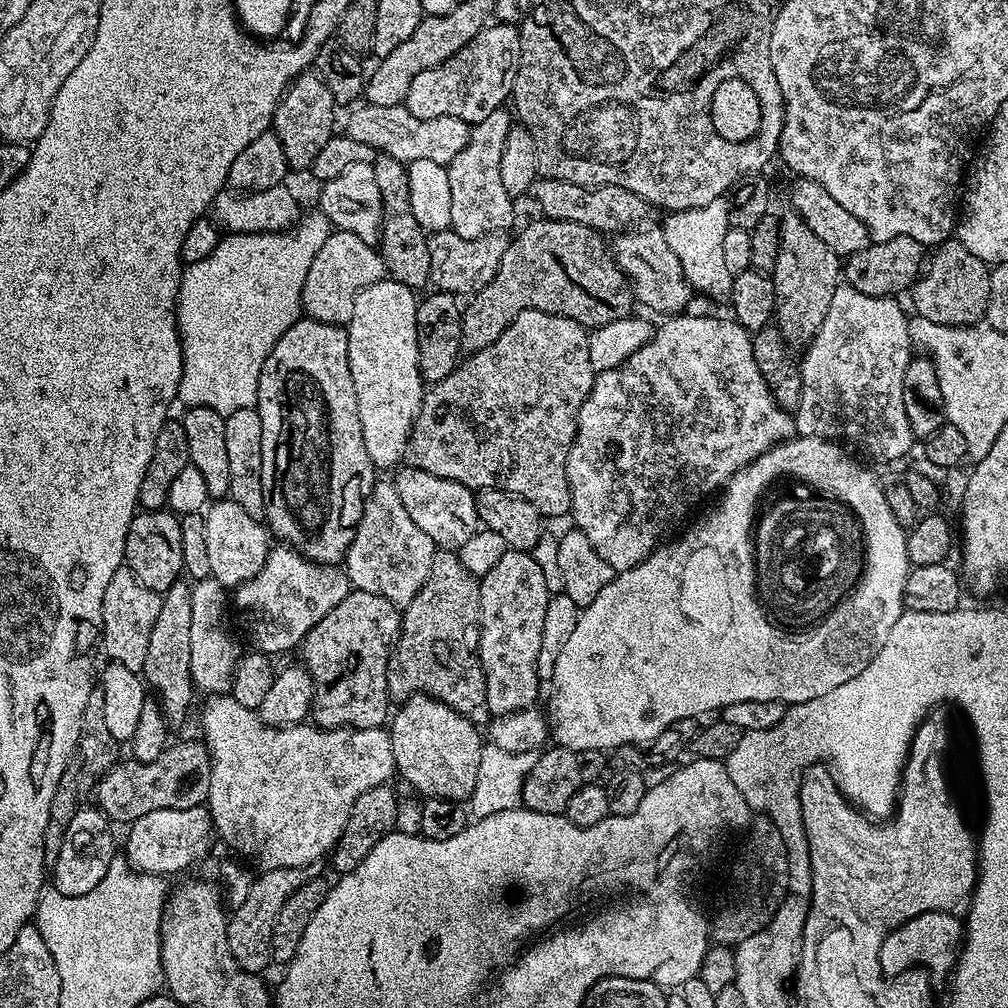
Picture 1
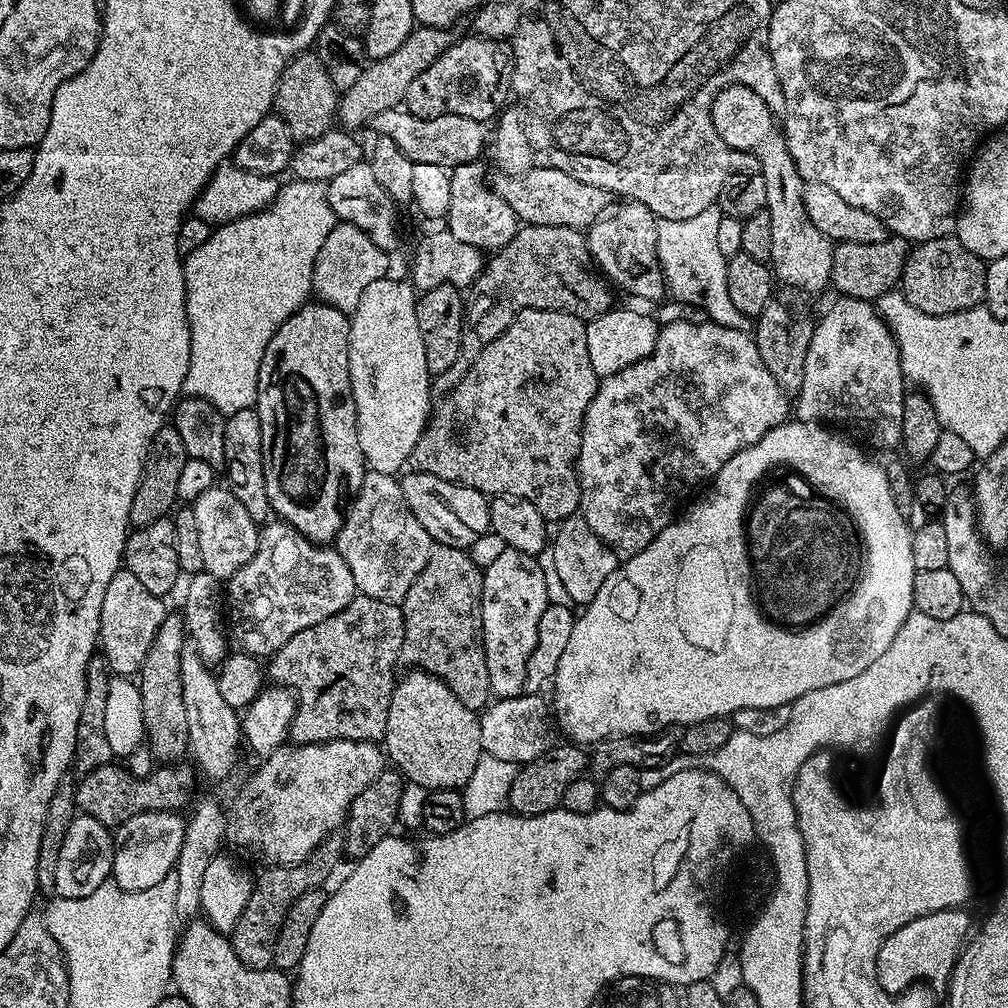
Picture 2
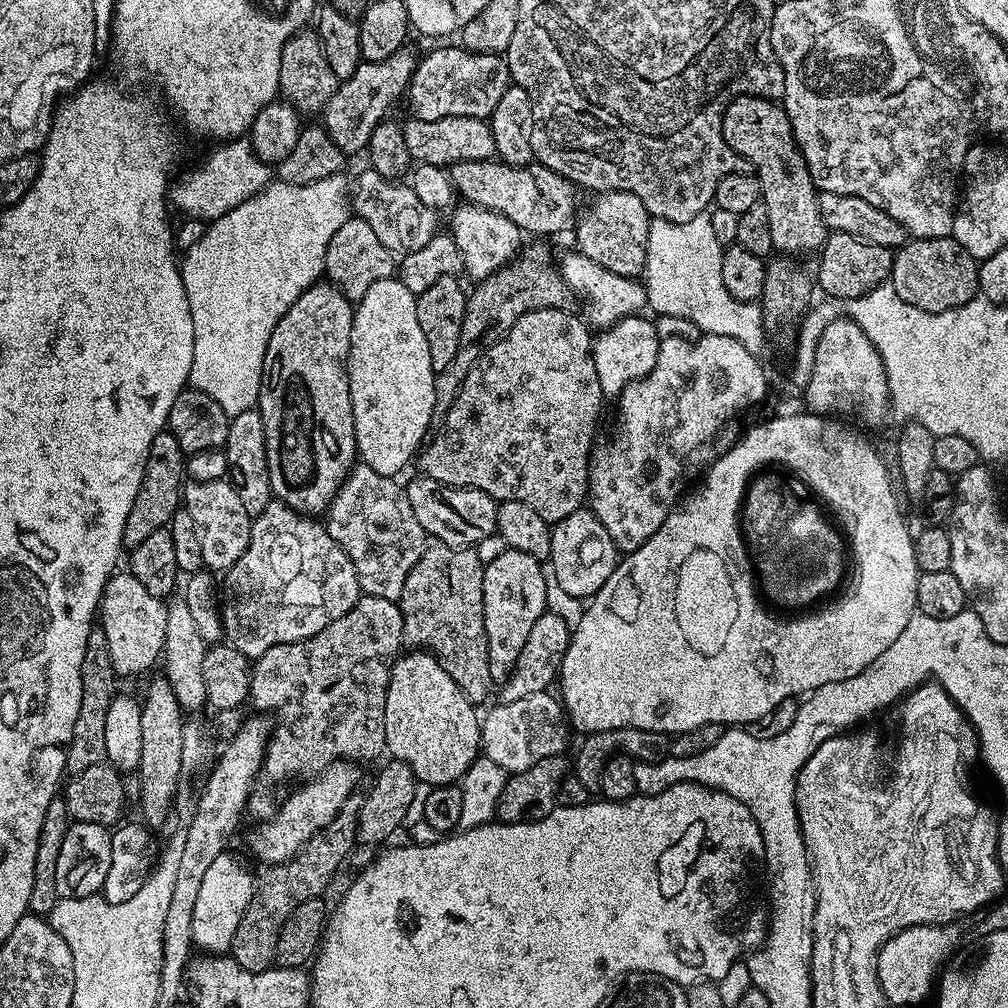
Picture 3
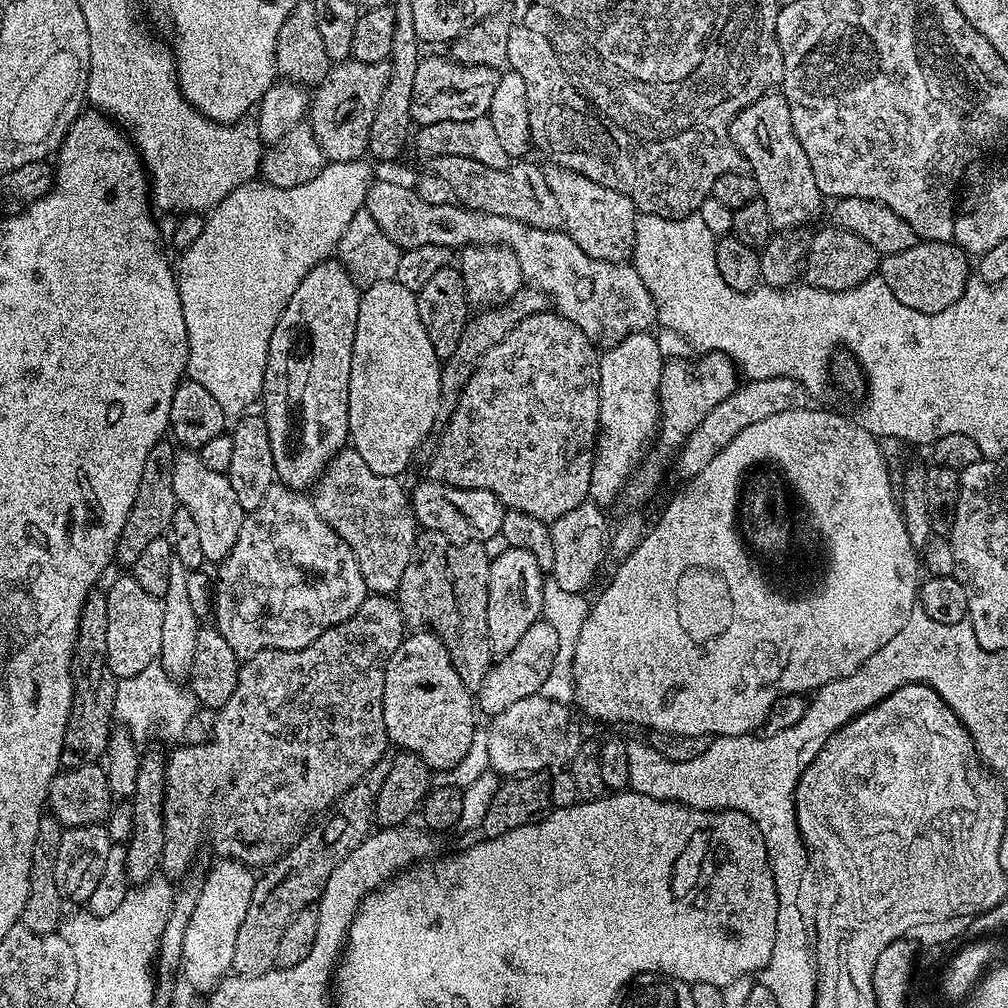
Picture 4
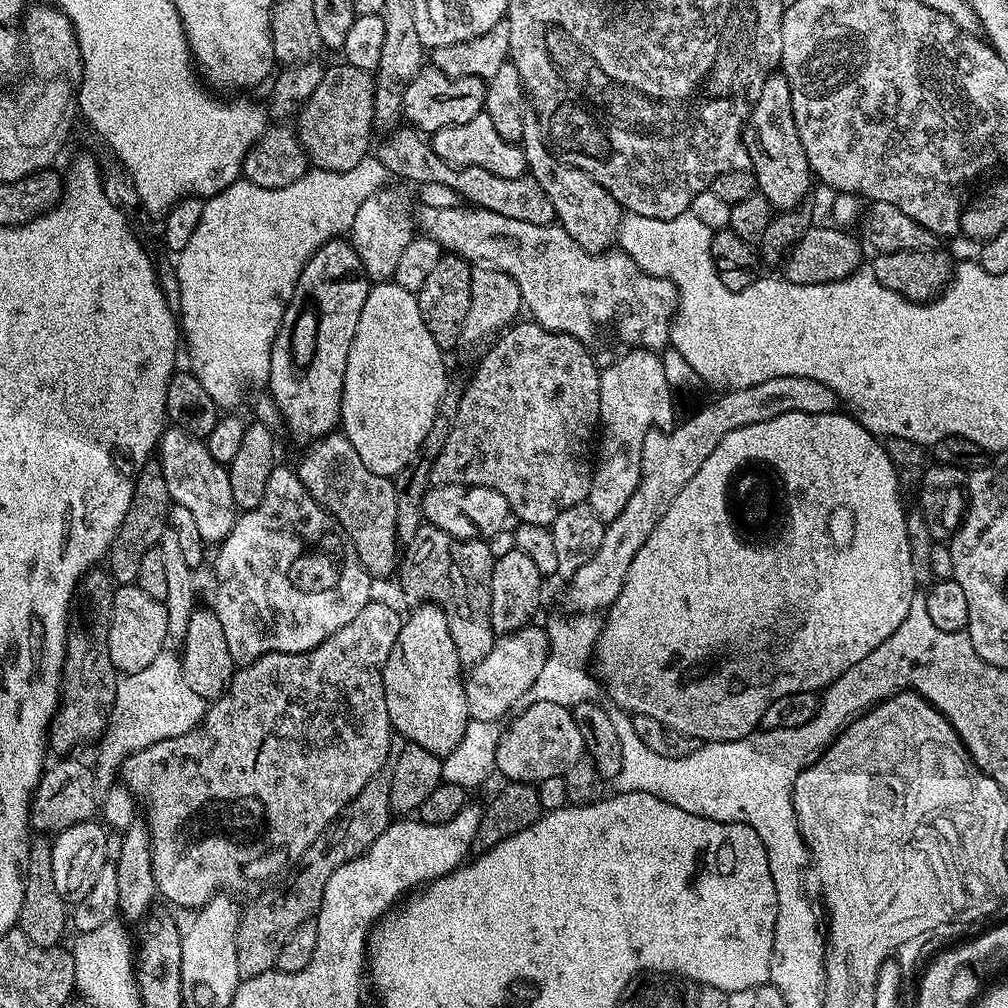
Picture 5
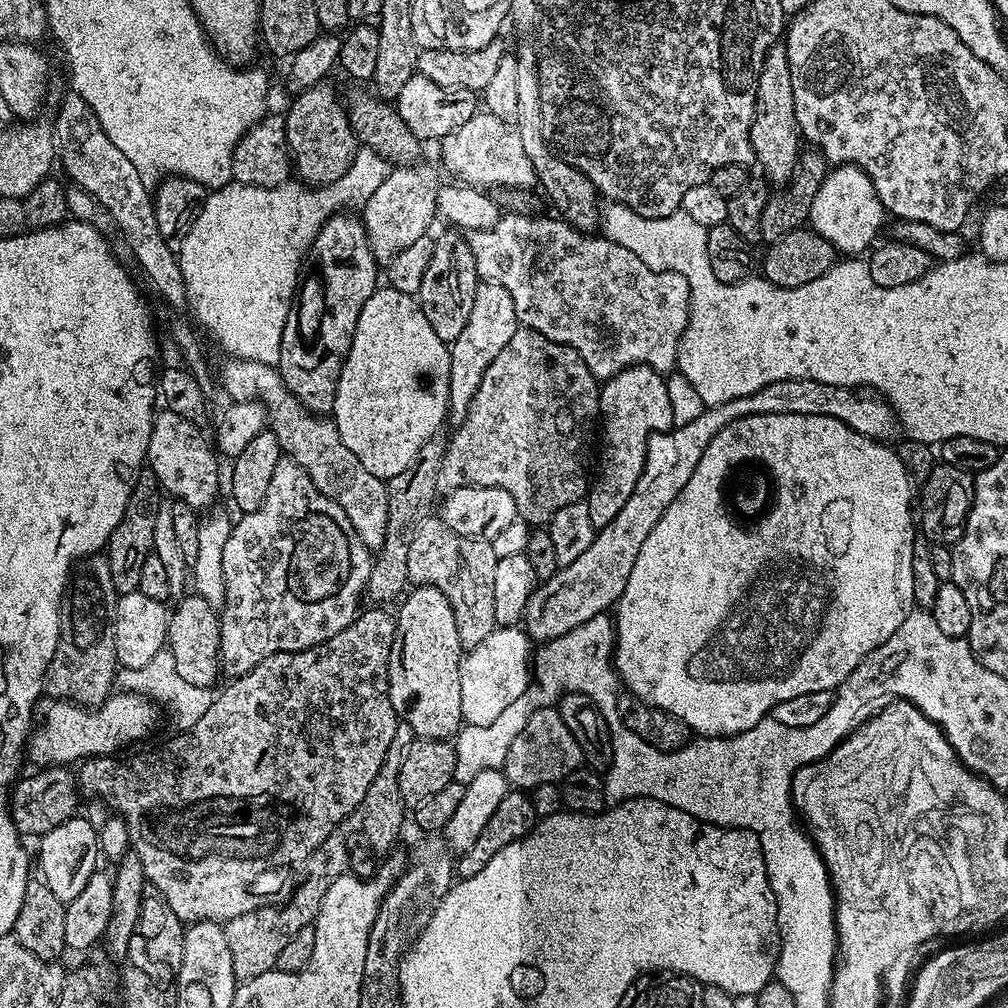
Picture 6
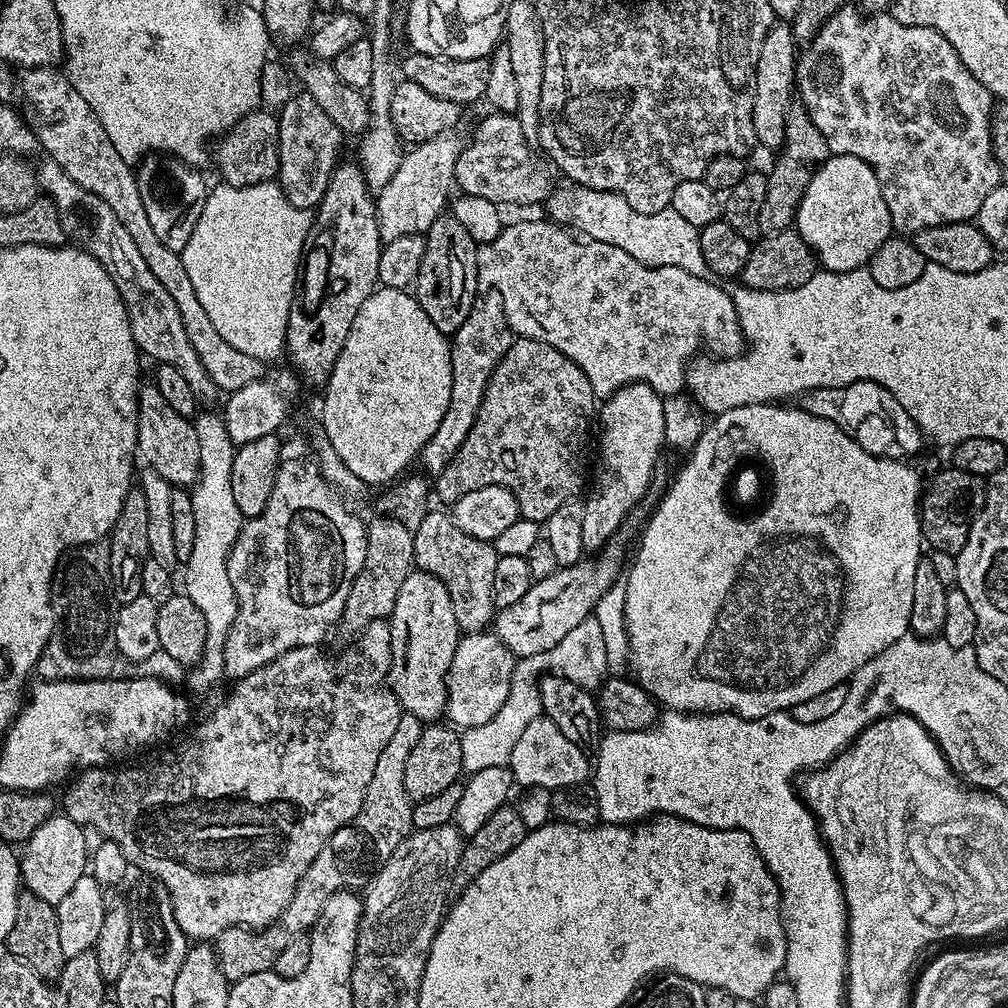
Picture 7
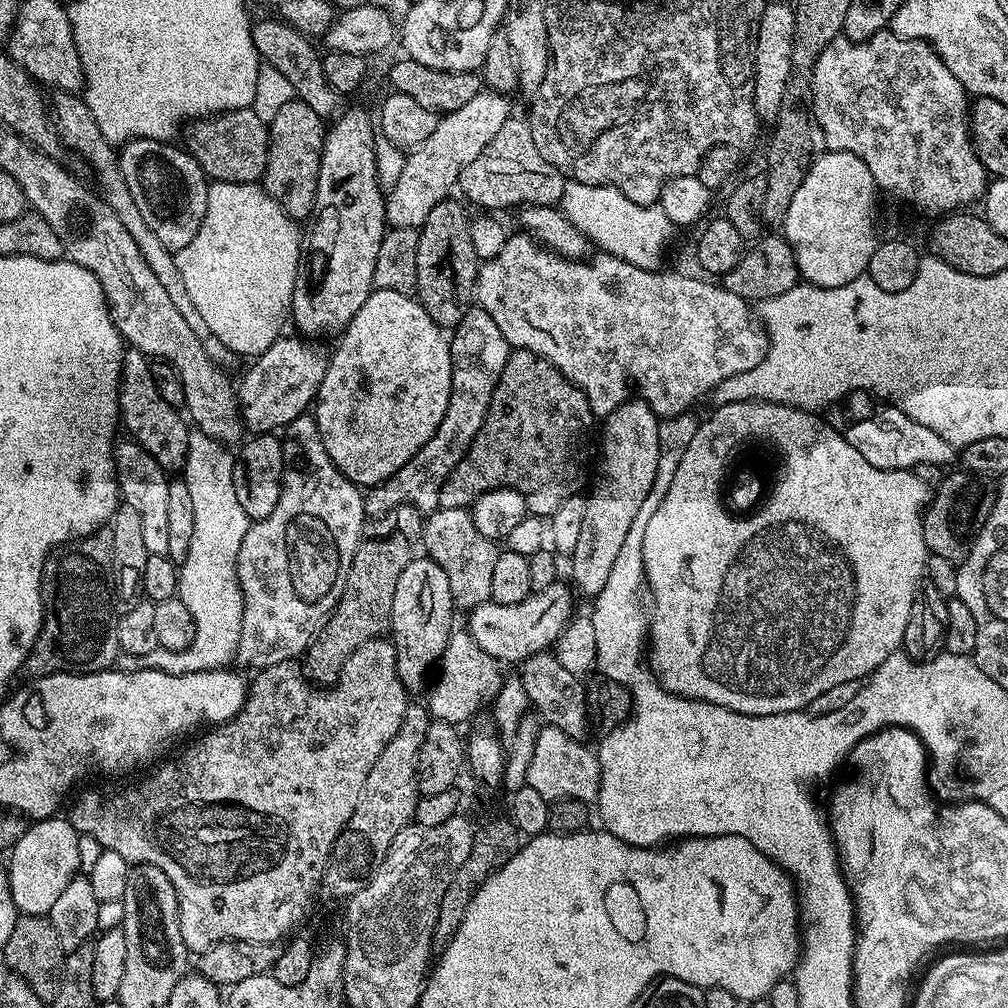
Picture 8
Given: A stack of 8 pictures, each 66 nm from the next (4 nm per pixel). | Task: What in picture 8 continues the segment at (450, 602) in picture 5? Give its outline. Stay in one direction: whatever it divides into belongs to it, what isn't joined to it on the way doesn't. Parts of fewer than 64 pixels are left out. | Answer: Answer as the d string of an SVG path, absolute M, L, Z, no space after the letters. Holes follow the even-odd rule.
M437 508L427 513L422 524L422 548L431 560L446 570L450 582L450 594L457 609L471 610L492 599L490 585L494 574L494 562L500 552L497 541L478 534L471 511L468 508Z

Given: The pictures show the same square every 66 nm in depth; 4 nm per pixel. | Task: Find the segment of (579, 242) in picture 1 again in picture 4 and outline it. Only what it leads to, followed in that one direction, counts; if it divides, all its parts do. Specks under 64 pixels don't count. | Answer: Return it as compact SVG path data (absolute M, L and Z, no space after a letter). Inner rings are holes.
M525 286L504 303L477 311L469 319L467 326L462 330L462 338L458 338L458 346L454 349L454 354L450 354L450 358L446 358L440 365L438 414L434 414L432 435L427 436L416 448L416 456L419 459L422 458L421 461L427 462L432 459L440 441L439 437L443 434L444 427L450 422L450 418L458 406L458 398L462 398L462 390L466 390L466 382L470 382L470 378L482 362L486 350L498 346L498 342L502 342L506 338L506 334L510 334L510 330L514 330L514 326L518 322L522 322L522 318L545 311L549 304L550 301L543 292L538 292L531 286Z

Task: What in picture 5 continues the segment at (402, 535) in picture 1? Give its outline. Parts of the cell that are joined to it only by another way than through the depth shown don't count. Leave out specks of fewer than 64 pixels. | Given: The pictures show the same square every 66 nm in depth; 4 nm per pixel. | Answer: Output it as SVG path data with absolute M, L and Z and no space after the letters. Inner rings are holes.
M343 434L323 436L305 452L308 453L301 458L300 465L295 465L294 468L297 478L306 486L308 493L344 527L369 576L379 578L379 576L388 576L391 572L393 575L398 568L398 548L396 552L396 547L398 547L396 538L398 498L395 483L387 476L374 474L374 470L370 470L366 466L366 462L362 462L362 458L358 458L358 450L354 450L354 446L350 446L350 442Z

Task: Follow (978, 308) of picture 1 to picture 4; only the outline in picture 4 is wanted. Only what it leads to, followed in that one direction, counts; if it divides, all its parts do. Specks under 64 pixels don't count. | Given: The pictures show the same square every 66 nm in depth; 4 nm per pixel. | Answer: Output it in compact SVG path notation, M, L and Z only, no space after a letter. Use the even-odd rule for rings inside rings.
M920 240L914 246L910 246L910 250L902 250L902 254L890 254L883 257L879 261L878 275L884 279L886 286L890 286L890 294L894 294L894 298L898 298L898 302L902 302L902 306L926 314L938 314L942 310L946 310L946 306L954 306L954 302L958 302L958 298L962 298L970 279L968 268L970 272L968 253L954 242Z

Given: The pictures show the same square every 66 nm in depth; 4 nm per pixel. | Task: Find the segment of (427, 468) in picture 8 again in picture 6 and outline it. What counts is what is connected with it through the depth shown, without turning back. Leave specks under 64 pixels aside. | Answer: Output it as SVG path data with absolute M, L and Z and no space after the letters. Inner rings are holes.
M477 283L474 294L474 307L470 309L470 319L462 329L462 334L450 345L450 394L448 395L449 425L455 426L466 418L466 410L478 394L478 386L482 386L482 374L486 374L486 366L494 362L495 356L514 338L518 327L514 298L506 291L506 286Z

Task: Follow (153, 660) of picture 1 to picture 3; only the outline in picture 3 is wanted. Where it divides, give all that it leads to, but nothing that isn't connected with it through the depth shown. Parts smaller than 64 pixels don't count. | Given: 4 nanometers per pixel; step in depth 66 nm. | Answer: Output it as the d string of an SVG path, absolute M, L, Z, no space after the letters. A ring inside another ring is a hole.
M158 678L142 697L142 750L138 769L140 776L140 812L143 823L149 829L163 829L167 812L176 798L176 789L181 783L185 760L182 756L182 736L185 717L174 690L164 678Z

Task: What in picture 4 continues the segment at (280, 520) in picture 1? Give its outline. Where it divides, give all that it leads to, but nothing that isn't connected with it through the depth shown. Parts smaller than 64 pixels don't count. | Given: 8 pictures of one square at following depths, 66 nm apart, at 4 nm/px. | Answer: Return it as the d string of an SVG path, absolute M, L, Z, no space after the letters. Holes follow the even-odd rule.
M339 259L315 264L298 282L298 290L286 304L270 337L262 393L262 415L270 430L270 450L274 454L276 480L295 492L311 489L324 475L330 461L349 443L348 391L354 334L358 330L358 310L362 292Z

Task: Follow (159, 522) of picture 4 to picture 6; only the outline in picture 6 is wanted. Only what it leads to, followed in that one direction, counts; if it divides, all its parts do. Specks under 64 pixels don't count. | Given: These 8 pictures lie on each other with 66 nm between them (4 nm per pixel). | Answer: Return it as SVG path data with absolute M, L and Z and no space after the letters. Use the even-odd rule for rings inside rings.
M145 466L140 469L136 483L132 486L132 493L128 499L126 510L122 514L122 522L114 526L114 534L110 534L106 545L106 555L110 562L110 578L114 578L117 593L134 592L139 589L142 578L142 562L153 555L154 546L154 518L162 503L162 492L153 476L151 468Z

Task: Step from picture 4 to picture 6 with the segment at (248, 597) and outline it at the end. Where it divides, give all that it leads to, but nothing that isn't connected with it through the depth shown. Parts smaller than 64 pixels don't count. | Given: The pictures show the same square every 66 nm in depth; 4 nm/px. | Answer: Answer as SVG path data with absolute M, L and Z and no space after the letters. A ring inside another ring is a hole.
M281 458L278 466L274 466L274 478L270 478L270 487L266 489L266 499L262 502L262 506L258 506L258 510L253 512L243 513L239 518L240 521L236 520L231 525L231 532L222 548L222 578L225 580L225 594L222 607L219 609L220 667L223 675L228 678L235 678L254 670L254 666L258 662L262 662L274 654L313 648L334 638L334 634L346 630L346 626L350 626L350 622L355 620L358 615L358 609L361 607L360 596L362 600L368 586L373 561L370 549L360 541L354 526L350 526L350 518L346 518L346 510L342 510L342 506L338 506L338 502L326 498L326 494L322 494L318 490L318 486L314 486L314 482L310 482L306 470L302 470L302 466L298 466L298 462L287 458Z

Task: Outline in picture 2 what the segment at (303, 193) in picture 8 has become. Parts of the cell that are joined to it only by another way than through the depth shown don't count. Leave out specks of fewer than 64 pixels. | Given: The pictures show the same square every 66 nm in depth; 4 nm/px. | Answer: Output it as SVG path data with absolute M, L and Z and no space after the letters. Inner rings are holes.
M417 26L413 28L410 38L406 38L406 42L402 42L398 50L394 50L394 54L386 54L386 58L371 61L365 67L362 78L358 78L358 82L354 82L354 86L339 97L339 123L345 129L357 130L356 128L363 126L364 120L375 121L378 114L403 105L410 90L410 82L414 82L414 78L418 78L418 74L422 74L426 66L434 63L452 45L454 42L452 34L446 28Z

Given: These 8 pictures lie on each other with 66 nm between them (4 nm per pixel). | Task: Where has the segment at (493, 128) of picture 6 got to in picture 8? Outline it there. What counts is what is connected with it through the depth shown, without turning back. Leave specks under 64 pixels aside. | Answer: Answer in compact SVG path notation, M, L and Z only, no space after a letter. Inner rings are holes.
M509 118L502 130L498 130L498 134L490 138L482 154L478 154L478 158L474 158L474 162L470 162L462 170L458 188L459 191L464 191L463 199L469 205L477 204L478 207L484 208L480 210L515 209L517 206L529 204L559 205L566 177L553 164L546 162L542 154L538 154L538 146L534 146L532 128L527 119L516 119Z

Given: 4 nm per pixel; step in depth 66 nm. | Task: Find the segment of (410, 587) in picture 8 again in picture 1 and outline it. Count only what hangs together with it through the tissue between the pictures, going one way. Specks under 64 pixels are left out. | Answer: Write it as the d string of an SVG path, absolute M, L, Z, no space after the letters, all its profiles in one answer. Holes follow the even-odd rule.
M423 694L410 697L397 708L400 709L397 712L395 709L390 720L390 731L398 776L414 791L421 792L421 797L467 801L468 796L474 794L474 782L478 782L478 762L482 762L482 750L485 746L485 741L480 740L479 730L468 721L471 719L465 713L456 712L434 697Z

